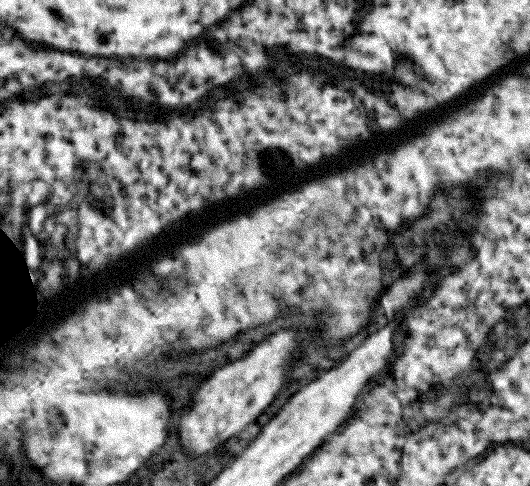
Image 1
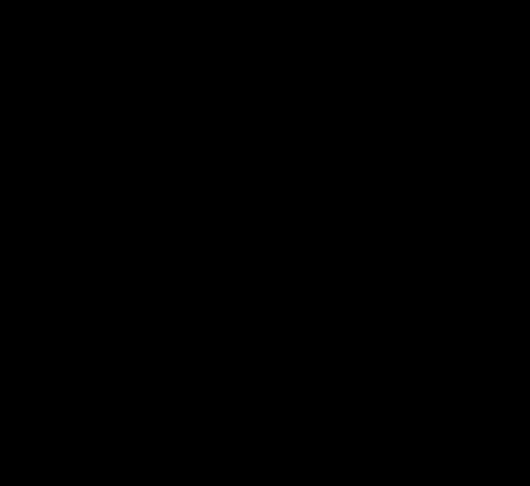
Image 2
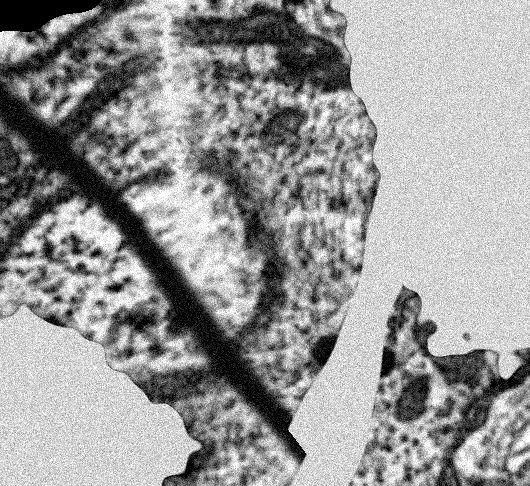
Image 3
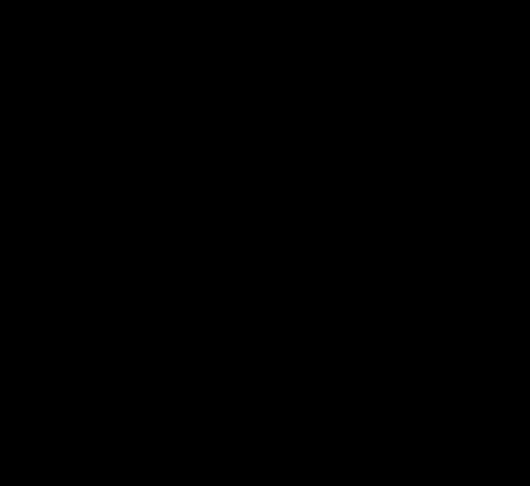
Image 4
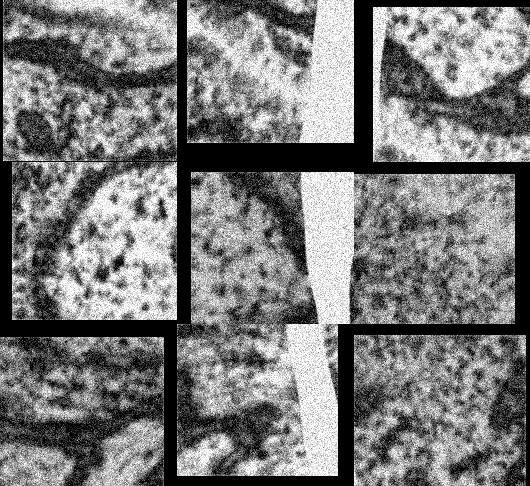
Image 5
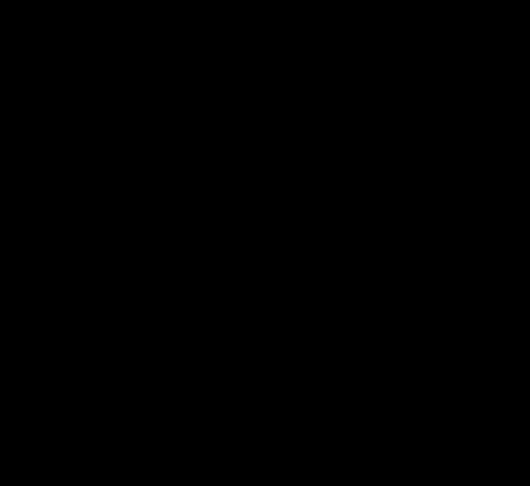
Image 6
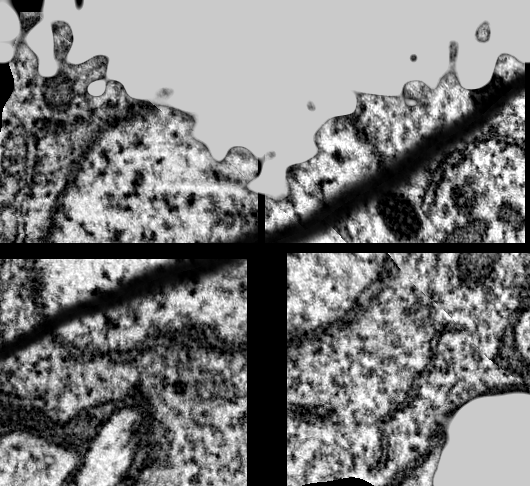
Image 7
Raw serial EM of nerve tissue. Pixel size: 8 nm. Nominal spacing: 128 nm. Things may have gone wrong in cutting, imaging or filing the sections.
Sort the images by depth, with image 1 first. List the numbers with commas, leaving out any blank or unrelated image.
1, 5, 3, 7

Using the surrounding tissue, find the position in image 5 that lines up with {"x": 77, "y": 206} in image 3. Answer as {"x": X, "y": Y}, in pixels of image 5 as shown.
{"x": 108, "y": 174}

